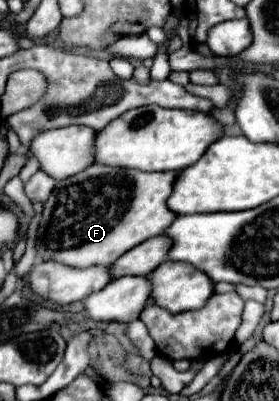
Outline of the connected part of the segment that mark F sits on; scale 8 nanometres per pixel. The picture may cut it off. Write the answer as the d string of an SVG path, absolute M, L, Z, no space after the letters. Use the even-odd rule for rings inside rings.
M91 165L85 171L63 179L45 201L43 223L37 233L41 261L57 259L69 267L91 267L115 263L135 245L161 235L175 221L167 199L173 193L177 171L139 171L107 165Z

